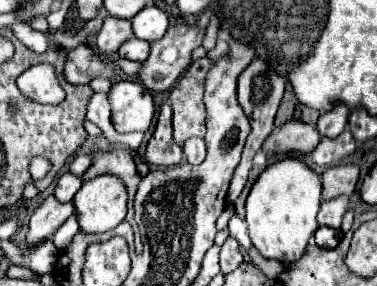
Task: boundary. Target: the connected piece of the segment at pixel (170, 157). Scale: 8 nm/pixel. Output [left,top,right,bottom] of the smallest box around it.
[146,105,182,167]

